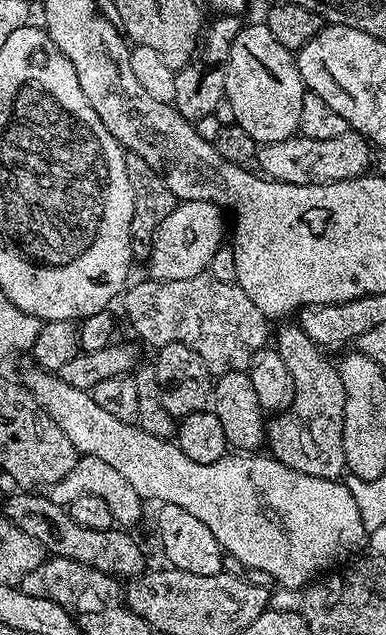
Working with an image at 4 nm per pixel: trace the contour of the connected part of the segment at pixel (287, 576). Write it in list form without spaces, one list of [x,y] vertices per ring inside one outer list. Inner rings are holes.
[[[32,366],[22,377],[22,383],[43,406],[46,414],[50,414],[50,418],[62,426],[62,434],[74,442],[77,453],[102,458],[102,462],[114,466],[114,470],[118,470],[118,474],[126,477],[138,490],[141,500],[156,500],[160,504],[173,504],[182,506],[182,510],[190,510],[198,522],[206,522],[206,526],[210,526],[210,534],[214,534],[225,553],[237,557],[245,569],[257,568],[258,571],[273,576],[280,583],[277,585],[281,589],[303,589],[317,574],[327,573],[353,554],[359,553],[360,543],[363,540],[365,543],[366,531],[354,495],[339,479],[314,478],[310,474],[290,470],[290,466],[278,462],[271,454],[226,454],[218,462],[194,462],[191,458],[186,458],[186,454],[182,454],[180,447],[172,440],[146,434],[146,430],[142,430],[139,424],[127,424],[114,418],[114,414],[102,410],[102,406],[94,402],[91,391],[75,389],[57,373]]]

